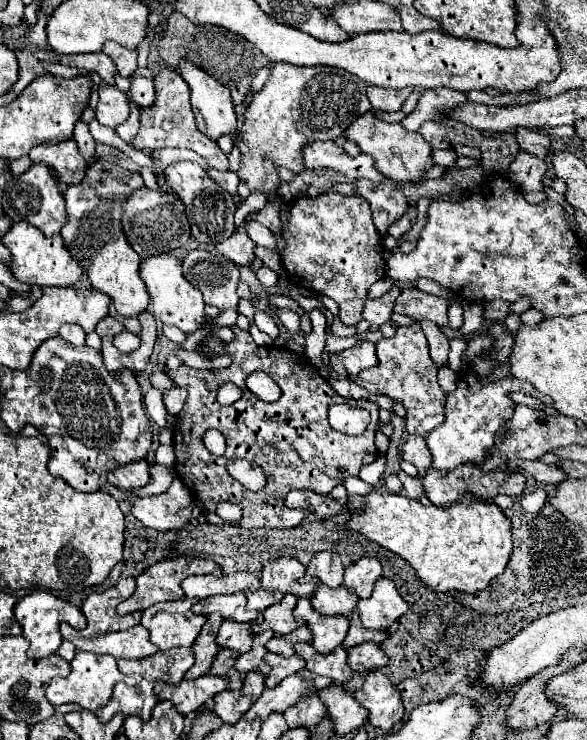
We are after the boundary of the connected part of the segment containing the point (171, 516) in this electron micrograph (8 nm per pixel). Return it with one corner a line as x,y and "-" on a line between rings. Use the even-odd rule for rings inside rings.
176,478
168,492
158,496
138,498
132,506
132,514
144,526
166,532
180,530
194,516
194,498
190,490

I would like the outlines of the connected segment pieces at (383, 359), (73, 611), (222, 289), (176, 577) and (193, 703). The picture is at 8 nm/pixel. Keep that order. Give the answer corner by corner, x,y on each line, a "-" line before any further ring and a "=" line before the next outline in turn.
415,322
412,326
400,326
394,338
382,338
376,344
380,364
372,370
364,370
360,374
362,380
372,382
378,386
386,396
394,398
396,402
404,404
408,414
406,414
406,430
410,434
426,436
430,430
440,426
444,422
444,398
446,394
438,386
436,380
436,364
428,356
428,342
420,326
=
36,590
36,592
24,596
16,604
14,616
16,616
18,624
22,626
22,636
30,642
30,648
28,648
30,658
46,658
60,648
62,636
60,636
58,628
60,628
62,622
74,626
76,630
84,630
84,626
86,626
86,618
80,612
80,608
76,608
70,602
60,600
60,598
56,598
56,596
52,596
50,592
44,592
44,590
=
192,250
182,260
184,278
202,292
204,302
218,310
236,308
238,294
236,286
240,280
238,266
228,262
222,254
210,254
206,250
=
176,558
176,560
162,560
154,566
150,566
146,572
142,572
138,578
136,578
136,592
126,598
124,602
118,604
118,614
132,614
136,610
144,610
152,604
158,604
158,602
168,602
168,600
180,600
184,598
184,590
180,588
182,580
190,574
218,574
222,576
220,572
220,566
212,560
204,560
204,558
=
204,674
196,680
182,680
178,686
156,682
154,694
158,700
170,700
174,708
186,716
204,706
206,700
214,698
218,692
228,688
228,678

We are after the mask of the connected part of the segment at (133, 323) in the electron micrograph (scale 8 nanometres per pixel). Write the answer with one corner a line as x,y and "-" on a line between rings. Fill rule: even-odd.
110,306
110,316
116,318
118,322
122,322
122,324
126,326
128,332
132,332
132,334
140,334
140,322
138,322
136,318
124,318
124,316
120,316
112,306

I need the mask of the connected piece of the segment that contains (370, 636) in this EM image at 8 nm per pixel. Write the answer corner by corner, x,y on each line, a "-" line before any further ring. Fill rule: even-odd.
354,612
352,618
350,618
350,630
342,642
344,648
352,648
356,644
362,644
362,642
376,642
376,644
382,644
384,640
388,638
388,632
378,632
378,630
366,630
358,618
358,614

